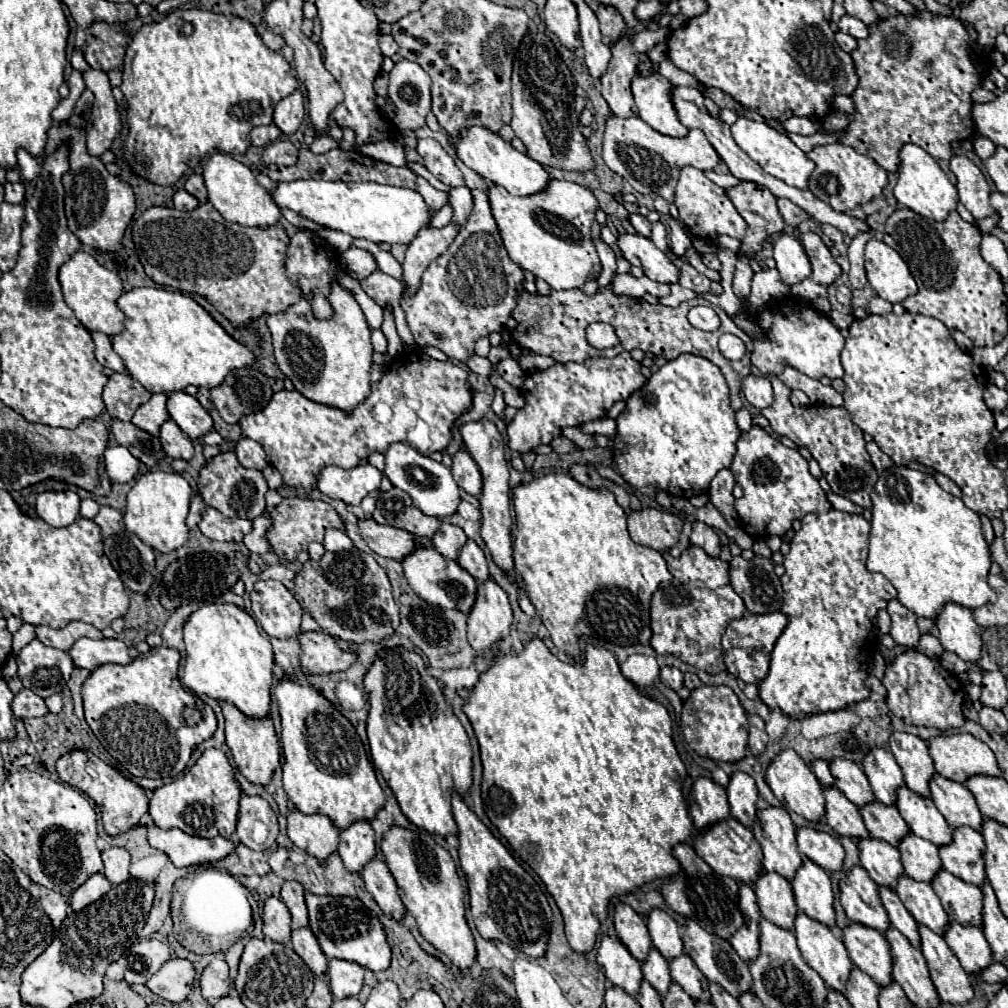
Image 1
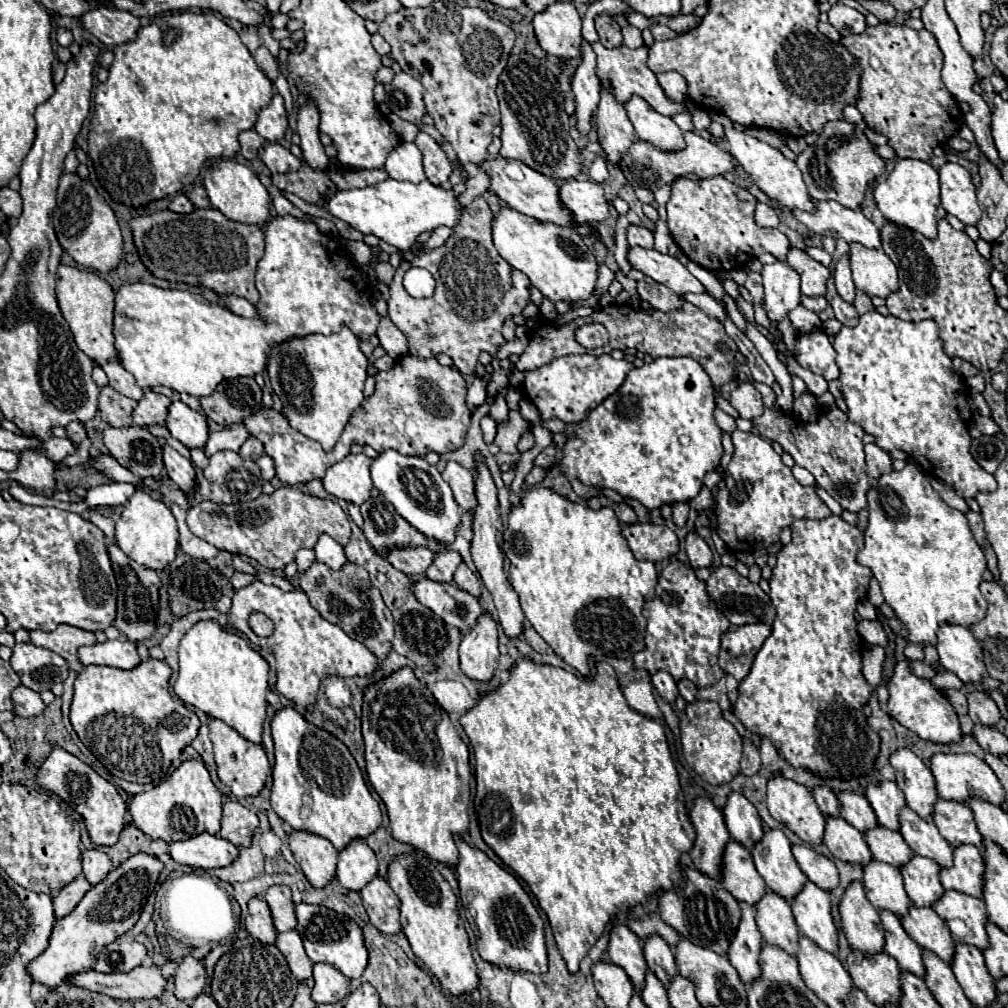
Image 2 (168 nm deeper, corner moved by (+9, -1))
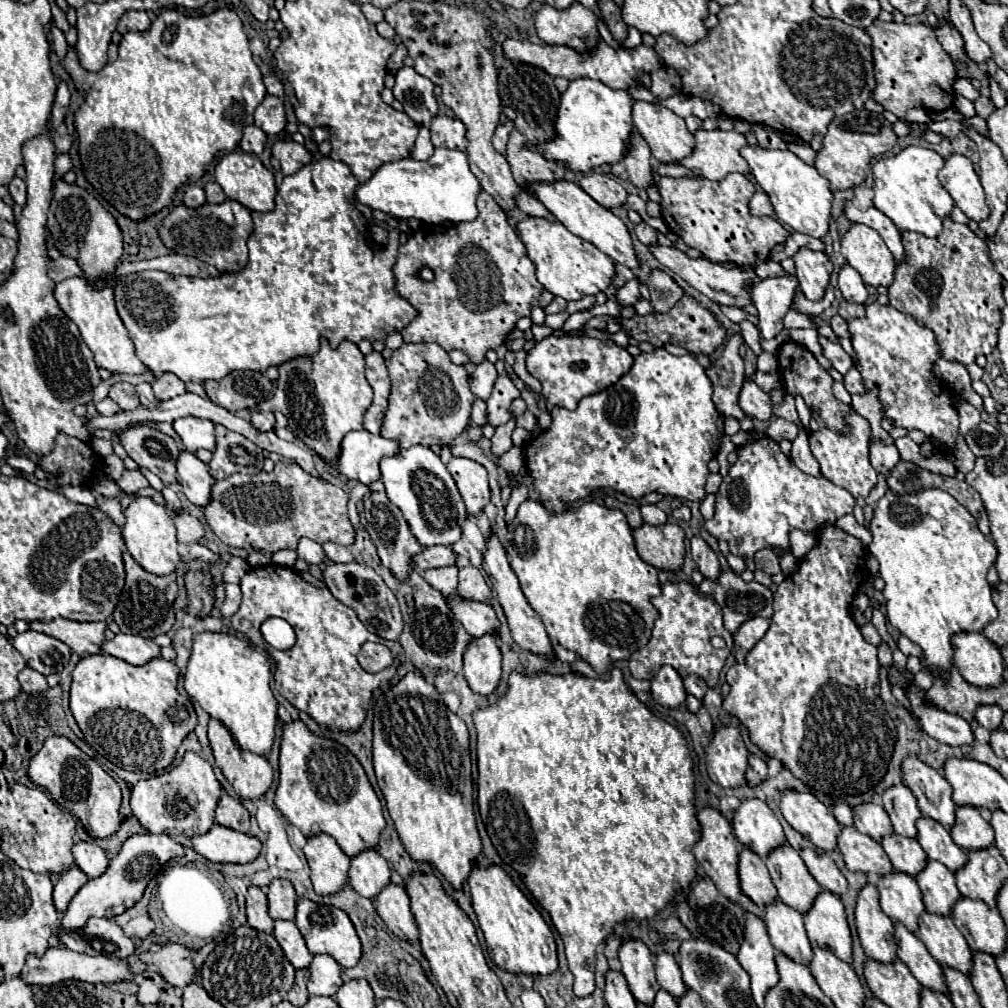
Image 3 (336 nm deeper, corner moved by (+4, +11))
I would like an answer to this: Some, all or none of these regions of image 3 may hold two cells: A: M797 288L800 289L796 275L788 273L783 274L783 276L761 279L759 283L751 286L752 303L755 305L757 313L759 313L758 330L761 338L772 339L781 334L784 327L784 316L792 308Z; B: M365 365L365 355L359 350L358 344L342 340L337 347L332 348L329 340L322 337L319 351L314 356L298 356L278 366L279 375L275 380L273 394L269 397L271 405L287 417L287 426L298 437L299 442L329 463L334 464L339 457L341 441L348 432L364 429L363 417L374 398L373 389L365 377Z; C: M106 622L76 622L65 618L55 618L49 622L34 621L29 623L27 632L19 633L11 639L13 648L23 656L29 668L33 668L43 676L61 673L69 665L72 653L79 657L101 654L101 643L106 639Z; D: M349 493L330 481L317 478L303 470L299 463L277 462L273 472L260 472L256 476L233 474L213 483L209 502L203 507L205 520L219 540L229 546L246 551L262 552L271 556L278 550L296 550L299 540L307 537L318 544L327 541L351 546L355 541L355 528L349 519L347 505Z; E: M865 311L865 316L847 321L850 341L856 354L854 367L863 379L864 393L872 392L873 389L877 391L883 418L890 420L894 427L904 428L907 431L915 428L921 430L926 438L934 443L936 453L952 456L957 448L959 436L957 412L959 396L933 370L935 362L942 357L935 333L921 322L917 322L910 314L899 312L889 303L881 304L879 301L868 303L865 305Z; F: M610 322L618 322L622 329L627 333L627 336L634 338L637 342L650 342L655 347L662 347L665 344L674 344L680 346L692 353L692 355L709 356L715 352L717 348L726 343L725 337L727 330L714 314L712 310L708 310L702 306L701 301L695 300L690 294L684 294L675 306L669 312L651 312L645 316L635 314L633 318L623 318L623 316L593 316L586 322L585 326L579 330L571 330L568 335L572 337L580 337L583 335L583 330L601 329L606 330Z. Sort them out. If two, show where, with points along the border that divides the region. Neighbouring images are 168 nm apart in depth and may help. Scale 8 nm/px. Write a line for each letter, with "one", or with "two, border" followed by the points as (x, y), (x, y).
A: one
B: one
C: two, border (30, 630), (32, 629), (60, 639), (72, 652)
D: one
E: one
F: one

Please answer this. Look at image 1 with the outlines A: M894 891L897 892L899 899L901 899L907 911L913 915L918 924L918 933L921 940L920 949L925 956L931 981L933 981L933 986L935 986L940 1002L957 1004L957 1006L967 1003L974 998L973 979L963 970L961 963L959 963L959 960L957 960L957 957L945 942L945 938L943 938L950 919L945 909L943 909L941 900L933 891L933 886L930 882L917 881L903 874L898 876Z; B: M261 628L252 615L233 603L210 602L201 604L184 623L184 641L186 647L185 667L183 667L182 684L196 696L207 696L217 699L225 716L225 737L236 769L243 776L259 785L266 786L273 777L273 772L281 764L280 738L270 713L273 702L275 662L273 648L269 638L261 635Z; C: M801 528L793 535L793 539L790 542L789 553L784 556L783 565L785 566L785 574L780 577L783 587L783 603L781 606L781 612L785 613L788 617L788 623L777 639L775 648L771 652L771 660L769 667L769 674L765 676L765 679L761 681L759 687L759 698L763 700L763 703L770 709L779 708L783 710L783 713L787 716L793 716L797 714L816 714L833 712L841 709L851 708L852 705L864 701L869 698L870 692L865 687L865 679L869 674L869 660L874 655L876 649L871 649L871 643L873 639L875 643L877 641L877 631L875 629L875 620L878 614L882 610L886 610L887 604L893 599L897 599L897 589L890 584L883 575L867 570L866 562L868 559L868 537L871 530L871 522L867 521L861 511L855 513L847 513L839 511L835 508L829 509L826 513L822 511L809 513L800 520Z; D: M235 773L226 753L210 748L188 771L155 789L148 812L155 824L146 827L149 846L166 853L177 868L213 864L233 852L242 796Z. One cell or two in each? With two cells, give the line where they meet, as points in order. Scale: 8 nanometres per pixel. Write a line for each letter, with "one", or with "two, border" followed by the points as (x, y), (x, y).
A: two, border (918, 924), (926, 924), (931, 929), (942, 934)
B: two, border (220, 702), (222, 700), (232, 702), (249, 716), (264, 716), (268, 714)
C: one
D: two, border (154, 824), (163, 829), (180, 828), (195, 836), (212, 838), (220, 835), (232, 840)

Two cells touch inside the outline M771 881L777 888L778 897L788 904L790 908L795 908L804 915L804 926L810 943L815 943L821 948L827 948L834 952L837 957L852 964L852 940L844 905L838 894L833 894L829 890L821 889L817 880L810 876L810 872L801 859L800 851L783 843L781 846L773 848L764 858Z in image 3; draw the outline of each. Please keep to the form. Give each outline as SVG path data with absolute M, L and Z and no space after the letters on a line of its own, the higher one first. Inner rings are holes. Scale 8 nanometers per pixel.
M783 843L767 853L764 862L779 899L805 915L822 889L810 876L800 851Z
M822 889L804 915L804 926L810 943L827 948L852 964L852 940L844 905L838 894Z

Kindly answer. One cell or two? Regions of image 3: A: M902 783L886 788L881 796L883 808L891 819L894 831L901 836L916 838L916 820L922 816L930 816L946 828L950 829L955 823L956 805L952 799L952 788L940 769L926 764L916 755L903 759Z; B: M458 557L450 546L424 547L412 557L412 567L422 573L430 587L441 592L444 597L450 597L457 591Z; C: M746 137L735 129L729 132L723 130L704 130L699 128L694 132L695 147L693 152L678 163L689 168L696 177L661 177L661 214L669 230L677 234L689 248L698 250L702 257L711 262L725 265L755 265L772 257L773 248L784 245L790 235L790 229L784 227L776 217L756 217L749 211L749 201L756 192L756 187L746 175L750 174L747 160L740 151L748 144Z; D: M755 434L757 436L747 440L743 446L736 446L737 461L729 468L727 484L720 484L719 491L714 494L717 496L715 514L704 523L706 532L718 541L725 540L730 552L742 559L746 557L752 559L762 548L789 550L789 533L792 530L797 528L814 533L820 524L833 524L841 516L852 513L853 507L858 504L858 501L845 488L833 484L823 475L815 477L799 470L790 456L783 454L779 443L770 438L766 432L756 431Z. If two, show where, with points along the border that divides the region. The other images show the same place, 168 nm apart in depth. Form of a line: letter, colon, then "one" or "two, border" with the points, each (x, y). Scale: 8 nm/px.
A: two, border (902, 783), (910, 789), (922, 814)
B: two, border (456, 564), (432, 567), (421, 572)
C: two, border (745, 175), (734, 171), (717, 180), (702, 176), (696, 177)
D: one

